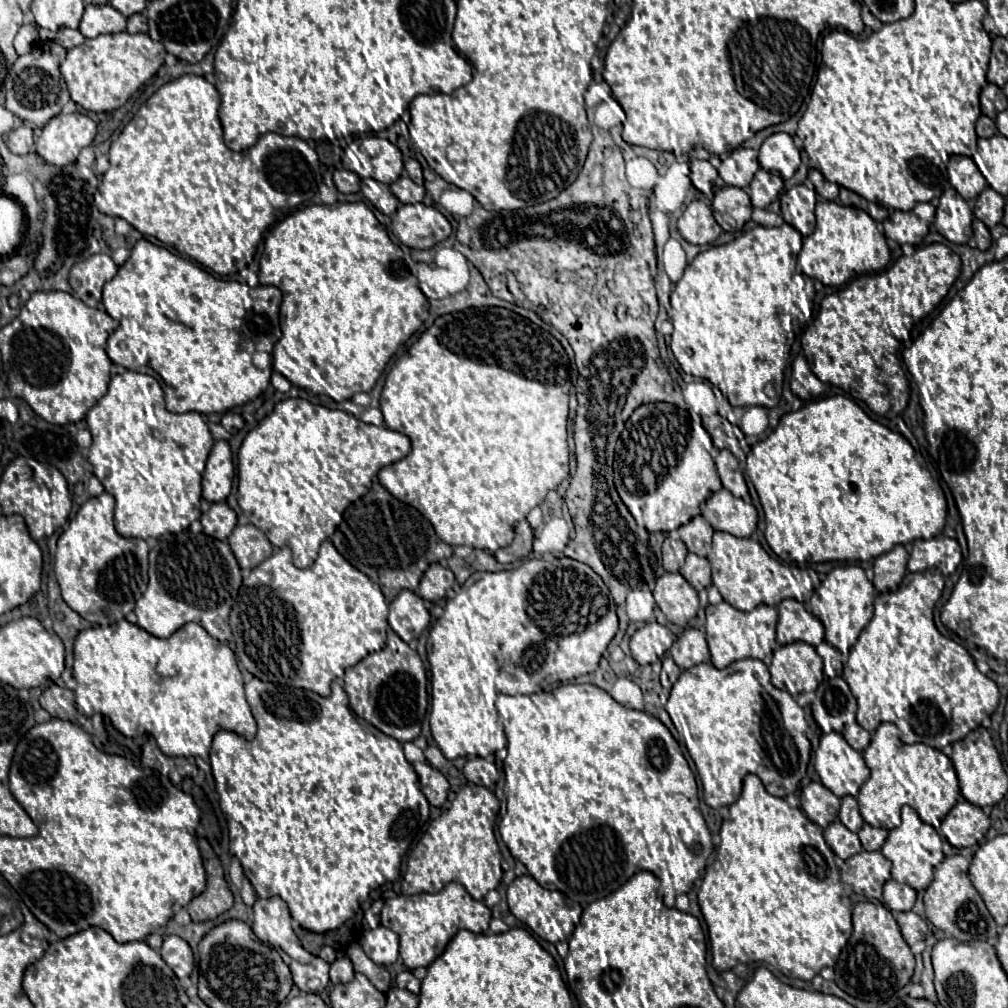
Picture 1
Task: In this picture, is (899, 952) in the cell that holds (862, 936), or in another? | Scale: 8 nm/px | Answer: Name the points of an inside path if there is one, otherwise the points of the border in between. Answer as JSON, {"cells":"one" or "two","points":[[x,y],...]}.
{"cells":"one","points":[[881,946]]}

